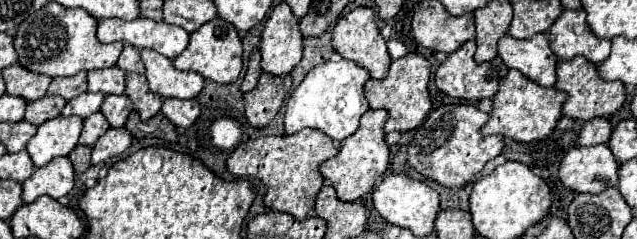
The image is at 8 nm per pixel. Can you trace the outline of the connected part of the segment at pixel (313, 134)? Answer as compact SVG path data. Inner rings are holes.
M303 129L297 135L283 137L259 137L255 141L241 143L227 159L227 169L235 177L255 177L267 185L265 205L273 211L283 211L305 219L315 209L315 197L325 179L319 173L319 165L339 153L335 141L319 129Z

